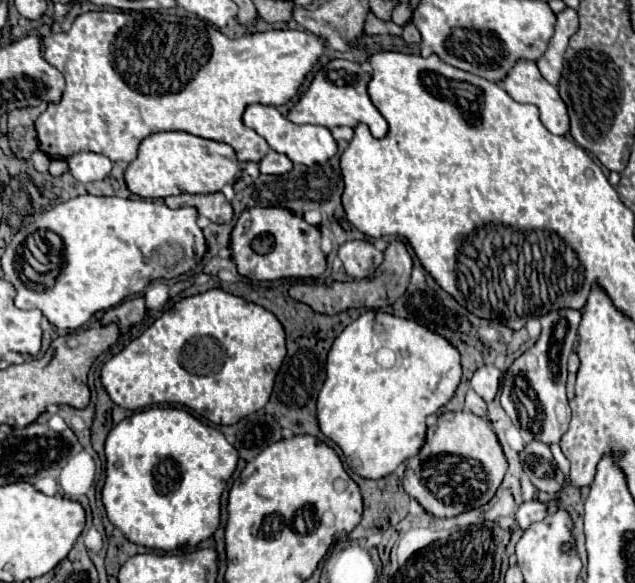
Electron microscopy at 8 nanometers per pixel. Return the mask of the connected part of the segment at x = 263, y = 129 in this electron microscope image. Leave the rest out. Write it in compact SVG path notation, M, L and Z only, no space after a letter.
M250 104L246 110L244 110L244 116L242 116L244 124L252 130L256 130L272 150L280 152L280 154L286 154L294 164L322 164L326 160L330 160L338 146L336 146L336 140L332 138L330 130L324 128L324 126L314 126L314 124L292 124L290 120L286 120L274 106L264 106L264 104Z

